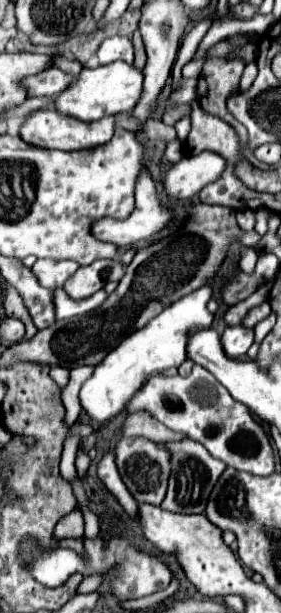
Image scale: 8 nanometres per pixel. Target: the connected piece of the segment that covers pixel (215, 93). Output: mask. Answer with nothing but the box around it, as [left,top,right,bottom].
[198,59,244,121]

